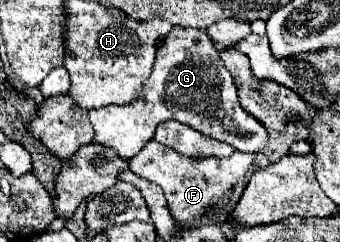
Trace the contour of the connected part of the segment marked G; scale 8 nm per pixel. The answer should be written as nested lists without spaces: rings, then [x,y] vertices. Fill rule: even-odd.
[[[172,26],[170,34],[156,48],[156,62],[142,94],[124,106],[90,110],[90,122],[94,124],[92,142],[112,148],[122,160],[132,160],[152,140],[156,124],[166,120],[186,124],[200,134],[234,146],[238,152],[260,152],[268,146],[266,128],[240,106],[234,80],[206,30]]]

